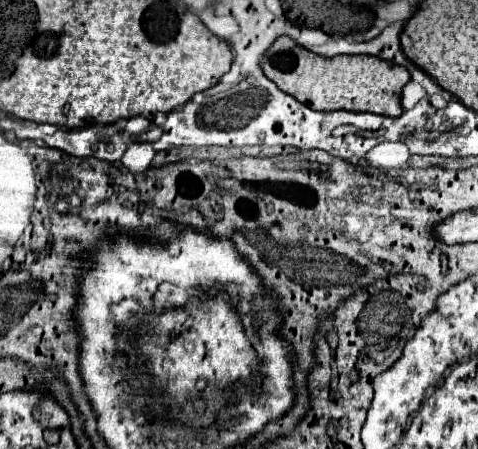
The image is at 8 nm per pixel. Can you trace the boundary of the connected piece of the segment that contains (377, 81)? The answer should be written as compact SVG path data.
M279 36L263 54L263 74L275 82L285 94L291 94L301 104L319 110L349 110L373 112L381 116L401 116L401 90L409 82L409 72L403 66L391 64L375 56L335 56L325 58L301 48L289 36Z

